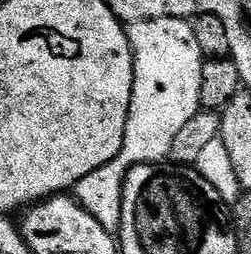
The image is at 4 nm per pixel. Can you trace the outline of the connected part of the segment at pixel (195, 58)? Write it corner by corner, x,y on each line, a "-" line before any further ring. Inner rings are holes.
162,17
133,21
127,26
127,31
134,59
134,87
126,119
124,142
114,160
98,167
98,171
79,181
74,190
74,199
78,204
90,215
94,215
94,219
102,223
104,230
113,235
119,234
122,227
122,191
128,170
135,165
155,165
171,158
174,138
178,136
178,131
182,131
182,127
186,127
186,123
190,123
190,119
194,119
194,115
201,112
202,67
206,60
198,47
198,39
194,39
191,20
182,17

